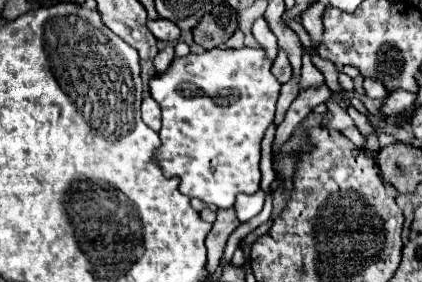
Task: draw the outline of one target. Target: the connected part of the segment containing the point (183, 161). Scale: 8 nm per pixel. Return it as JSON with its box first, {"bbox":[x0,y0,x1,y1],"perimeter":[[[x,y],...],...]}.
{"bbox":[150,47,280,209],"perimeter":[[[216,47],[216,49],[210,49],[210,51],[202,51],[202,53],[190,53],[186,57],[180,57],[180,59],[174,59],[172,65],[156,75],[152,81],[150,81],[150,93],[154,97],[154,101],[160,105],[162,109],[162,129],[160,129],[160,141],[162,141],[162,147],[156,149],[154,153],[154,161],[156,165],[162,169],[164,177],[180,177],[180,191],[186,195],[186,197],[198,197],[202,199],[204,203],[214,203],[216,207],[220,209],[230,209],[234,207],[234,201],[236,201],[236,195],[238,193],[246,193],[246,195],[252,195],[260,189],[260,169],[258,169],[258,163],[260,163],[260,143],[264,139],[264,133],[266,129],[272,125],[274,121],[274,111],[276,111],[276,101],[278,101],[278,95],[280,95],[280,83],[276,81],[276,77],[270,73],[270,61],[264,57],[262,49],[250,49],[250,47],[242,47],[242,49],[228,49],[228,47]]]}

